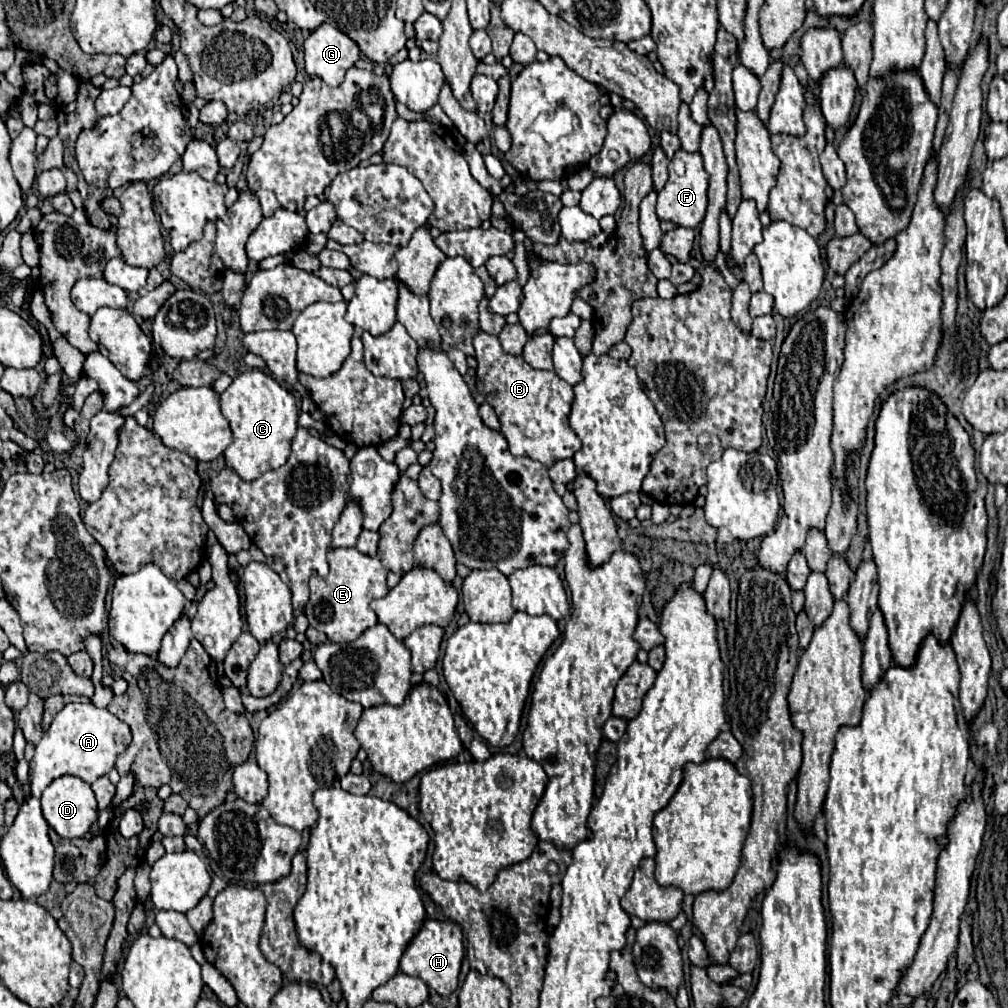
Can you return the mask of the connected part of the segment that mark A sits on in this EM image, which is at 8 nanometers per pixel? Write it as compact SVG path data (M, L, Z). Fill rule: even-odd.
M71 703L65 705L55 717L51 727L43 733L35 747L33 761L29 763L29 783L31 795L41 797L43 789L57 777L73 775L85 783L93 783L97 777L109 773L115 757L129 745L131 733L125 723L121 723L107 709L99 709L93 703Z

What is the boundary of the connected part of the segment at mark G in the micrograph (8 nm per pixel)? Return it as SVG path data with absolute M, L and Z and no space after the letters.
M329 23L317 27L303 45L305 71L335 87L343 83L347 69L359 61L359 47Z

